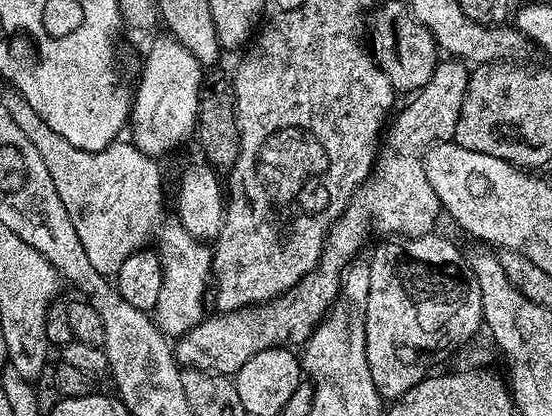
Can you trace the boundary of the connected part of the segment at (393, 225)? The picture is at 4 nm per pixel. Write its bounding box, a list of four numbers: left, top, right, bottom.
[173,59,471,375]

